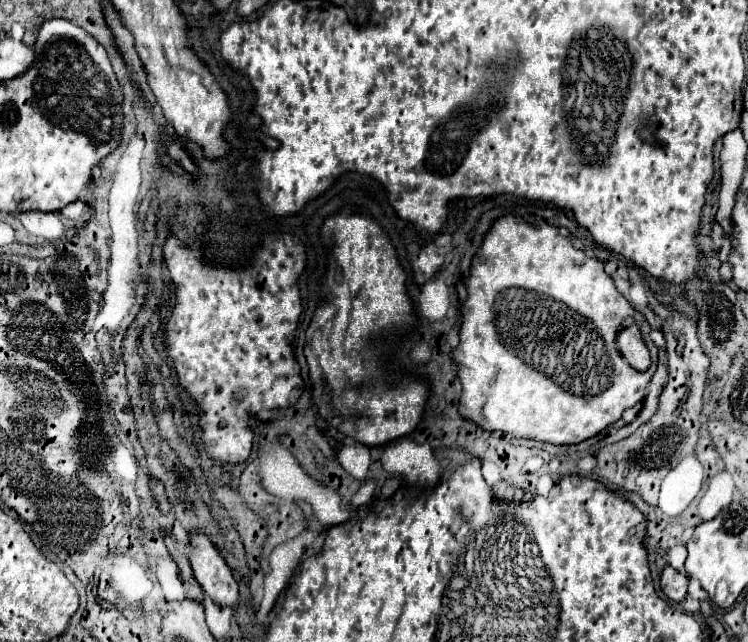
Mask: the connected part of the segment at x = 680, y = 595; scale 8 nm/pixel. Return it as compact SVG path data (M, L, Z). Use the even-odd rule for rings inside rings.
M666 565L666 569L662 571L662 577L660 577L660 587L666 593L666 597L670 597L672 601L682 601L688 591L688 577L684 573L672 569L670 565Z

